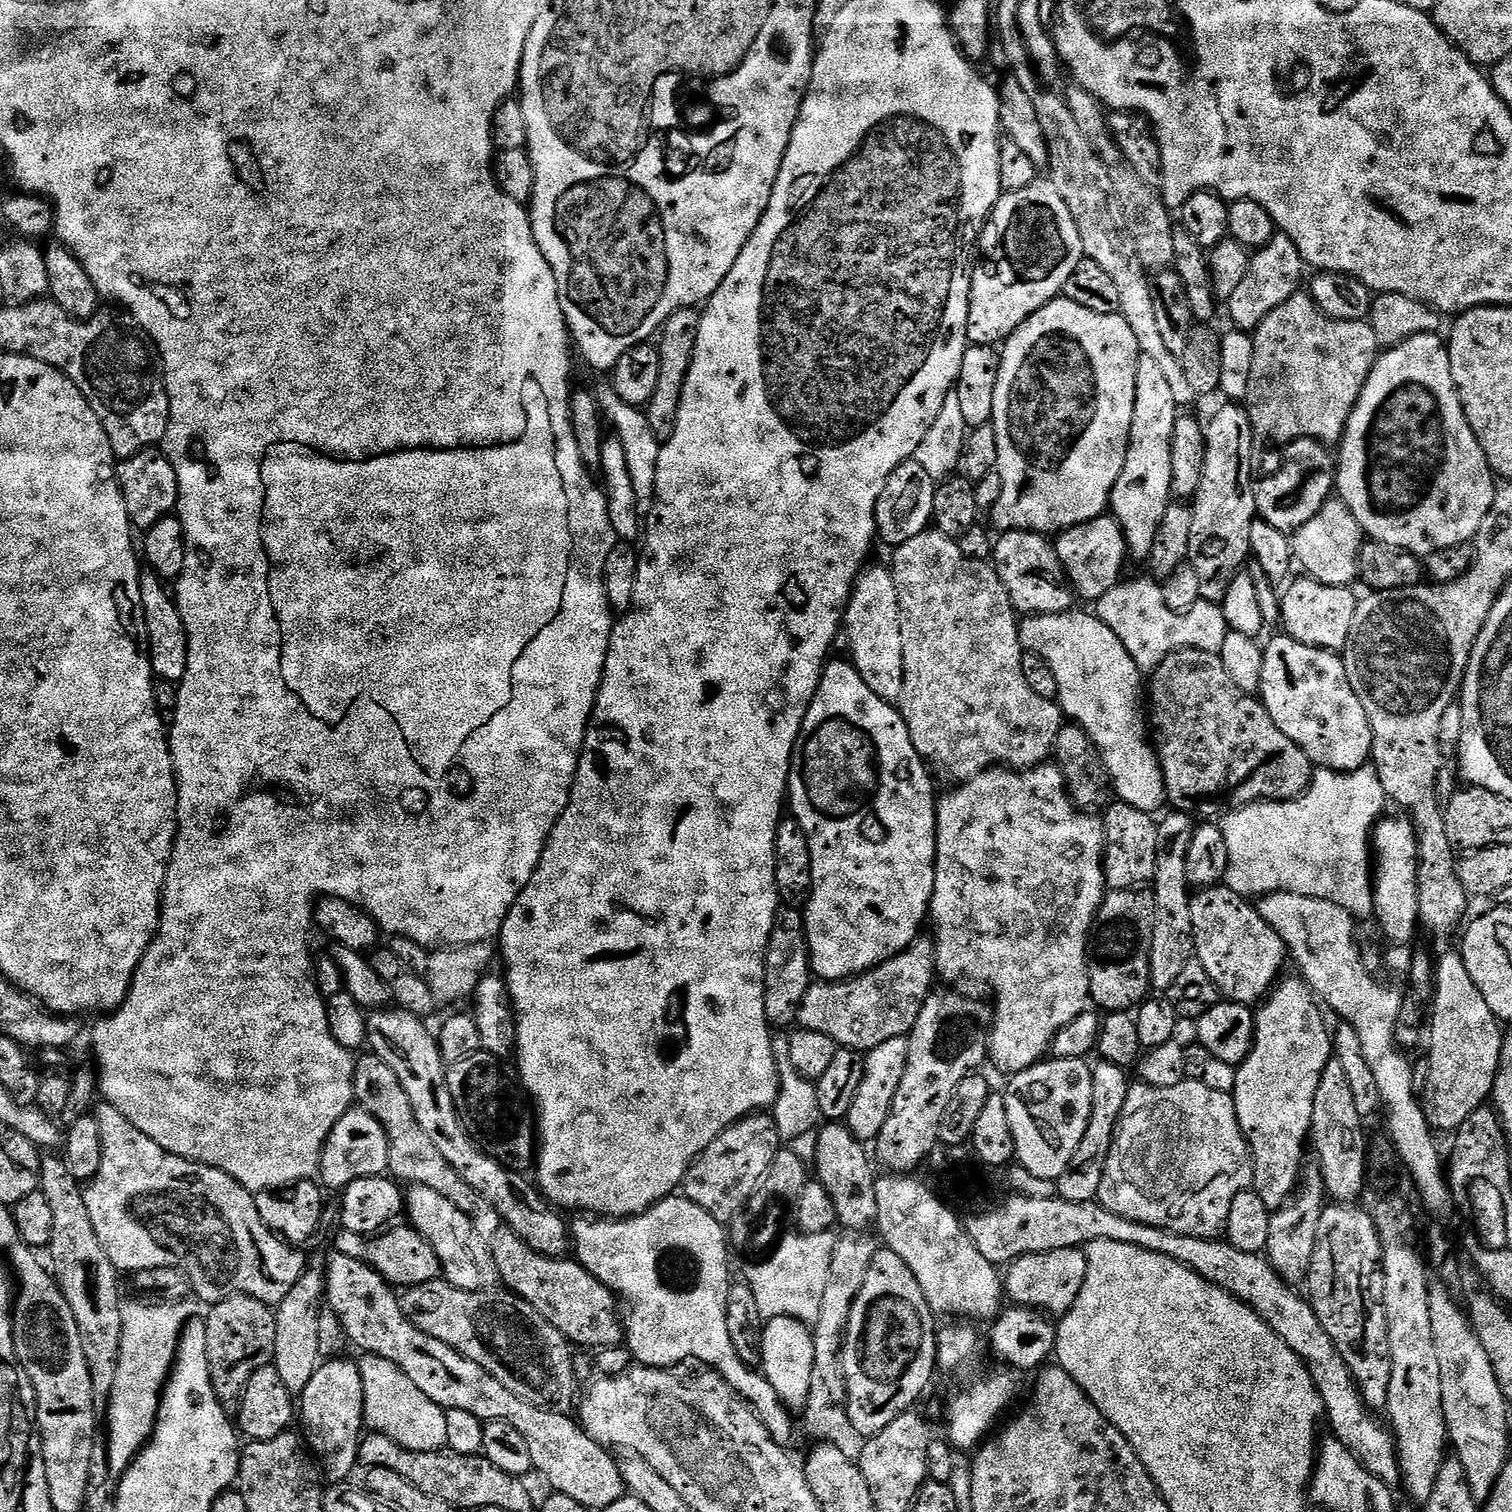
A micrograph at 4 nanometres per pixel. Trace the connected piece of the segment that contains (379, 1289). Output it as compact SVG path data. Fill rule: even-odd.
M336 1251L330 1256L324 1272L326 1304L337 1314L352 1348L361 1348L361 1353L394 1362L394 1366L398 1366L398 1370L439 1408L466 1410L466 1414L474 1414L474 1418L485 1422L510 1422L510 1426L516 1427L518 1434L526 1438L532 1467L544 1475L552 1492L566 1494L590 1510L603 1510L625 1496L617 1457L603 1444L594 1442L573 1417L571 1420L563 1411L534 1406L526 1402L526 1398L518 1398L518 1394L506 1390L494 1374L482 1370L478 1362L470 1362L470 1358L446 1346L446 1342L422 1334L422 1330L406 1318L397 1289L366 1261Z

